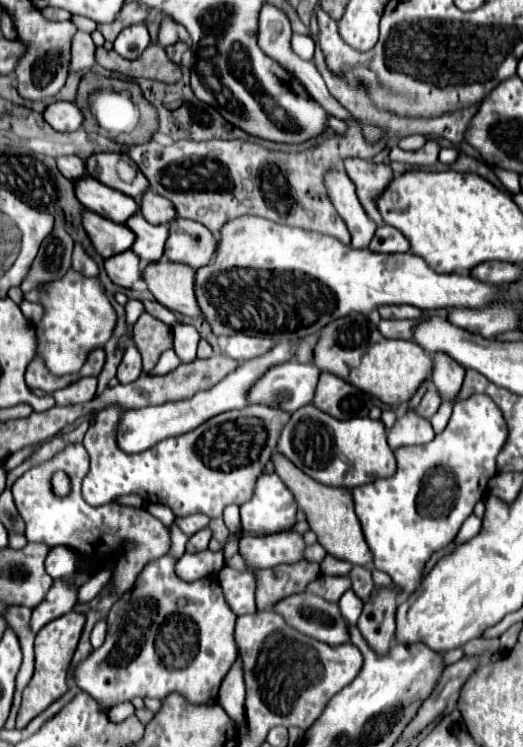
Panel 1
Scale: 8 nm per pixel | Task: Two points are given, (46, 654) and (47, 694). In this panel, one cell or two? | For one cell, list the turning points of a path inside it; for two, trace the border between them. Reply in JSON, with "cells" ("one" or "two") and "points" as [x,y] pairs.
{"cells":"one","points":[[57,672]]}

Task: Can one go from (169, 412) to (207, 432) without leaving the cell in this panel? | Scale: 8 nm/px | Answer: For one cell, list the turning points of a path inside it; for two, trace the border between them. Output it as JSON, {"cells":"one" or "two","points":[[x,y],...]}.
{"cells":"two","points":[[134,454],[141,453],[168,437],[177,437],[178,435],[189,433],[220,413],[243,409],[249,404]]}

